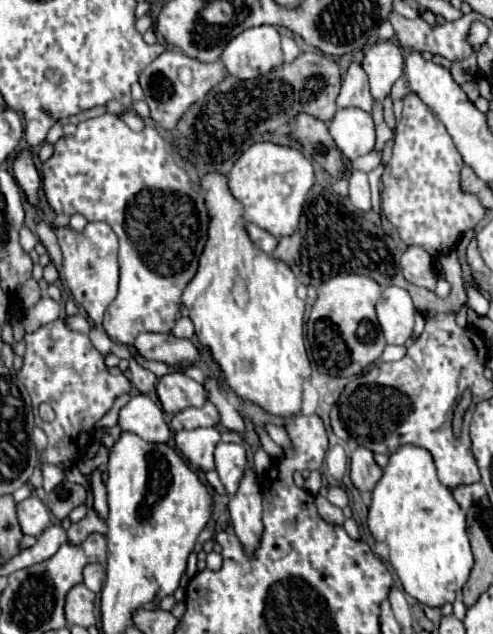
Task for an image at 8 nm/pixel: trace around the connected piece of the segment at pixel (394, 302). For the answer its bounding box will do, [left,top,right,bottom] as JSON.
[376,287,414,345]

